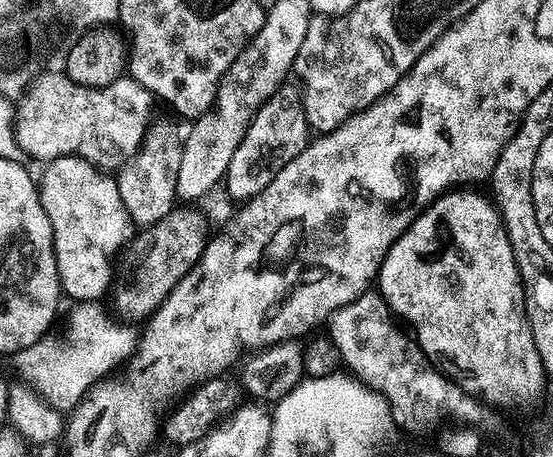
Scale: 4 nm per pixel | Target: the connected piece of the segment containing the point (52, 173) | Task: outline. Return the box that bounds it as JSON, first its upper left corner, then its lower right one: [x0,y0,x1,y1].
[39,156,131,303]

